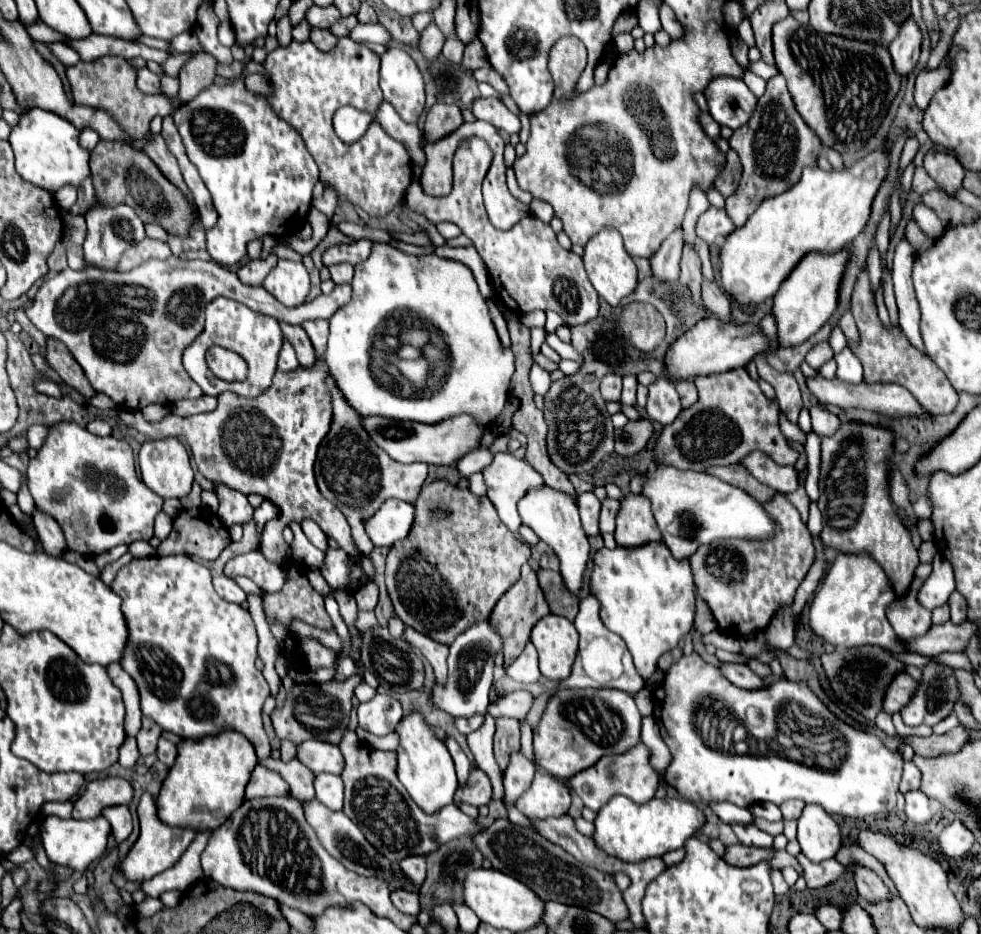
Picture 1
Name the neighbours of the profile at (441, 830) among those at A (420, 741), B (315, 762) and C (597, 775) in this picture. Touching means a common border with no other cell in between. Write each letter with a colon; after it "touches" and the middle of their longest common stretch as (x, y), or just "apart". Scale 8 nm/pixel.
A: touches (409, 794)
B: touches (343, 758)
C: apart

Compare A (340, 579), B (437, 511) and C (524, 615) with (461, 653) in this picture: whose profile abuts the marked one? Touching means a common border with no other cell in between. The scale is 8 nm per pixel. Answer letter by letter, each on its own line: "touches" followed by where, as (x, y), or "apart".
A: apart
B: touches (467, 629)
C: touches (497, 633)

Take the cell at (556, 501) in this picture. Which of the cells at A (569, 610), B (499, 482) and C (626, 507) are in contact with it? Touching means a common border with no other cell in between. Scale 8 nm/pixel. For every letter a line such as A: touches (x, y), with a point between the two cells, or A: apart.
A: touches (566, 585)
B: touches (521, 498)
C: apart

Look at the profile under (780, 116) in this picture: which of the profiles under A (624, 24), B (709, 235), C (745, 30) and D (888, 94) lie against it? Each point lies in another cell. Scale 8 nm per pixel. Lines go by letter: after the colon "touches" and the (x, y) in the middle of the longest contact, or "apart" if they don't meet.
A: apart
B: touches (729, 218)
C: apart
D: touches (797, 110)

